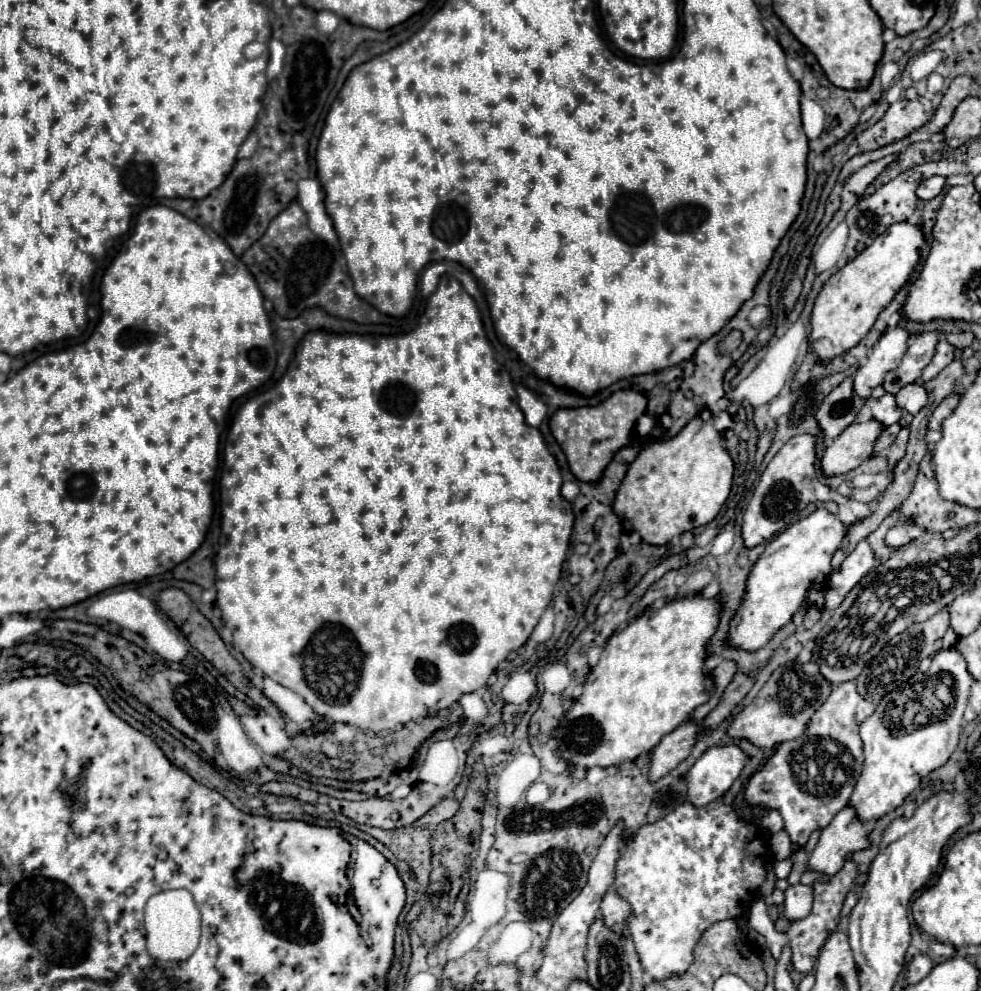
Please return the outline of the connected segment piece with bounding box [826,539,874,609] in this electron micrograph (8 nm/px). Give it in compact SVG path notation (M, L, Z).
M864 539L844 559L840 571L832 573L826 587L826 609L836 609L844 601L844 597L860 583L860 579L872 571L872 567L874 567L874 551Z

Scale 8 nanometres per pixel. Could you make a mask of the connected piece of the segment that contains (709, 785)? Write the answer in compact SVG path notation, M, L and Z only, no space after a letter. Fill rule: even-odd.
M734 743L706 749L686 775L688 801L700 807L722 797L746 763L748 755Z

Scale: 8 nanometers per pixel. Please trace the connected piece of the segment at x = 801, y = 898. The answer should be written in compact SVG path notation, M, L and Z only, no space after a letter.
M790 885L786 889L786 899L784 899L784 917L788 921L798 921L804 919L810 909L812 909L812 885Z

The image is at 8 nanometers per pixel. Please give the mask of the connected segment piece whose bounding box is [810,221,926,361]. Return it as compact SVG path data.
M908 221L894 223L882 235L878 235L868 249L864 249L856 259L848 261L826 281L812 309L810 335L810 349L818 351L820 361L830 361L832 357L854 347L862 337L866 337L878 315L908 283L920 261L920 249L924 241L926 235L920 225Z

